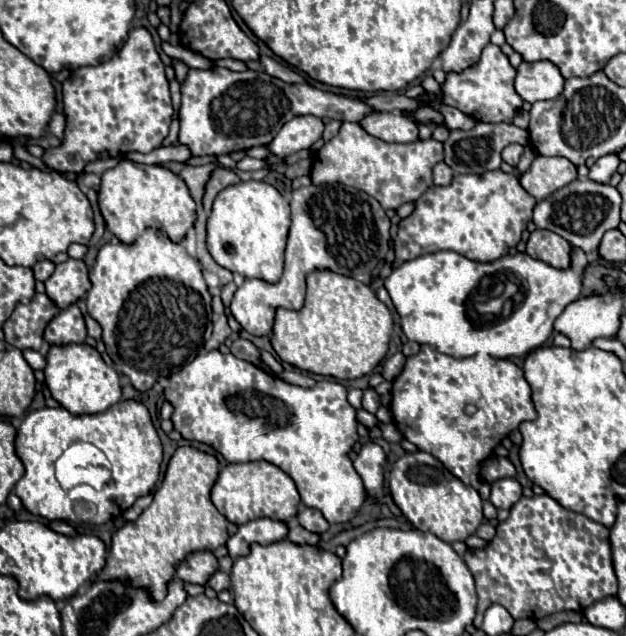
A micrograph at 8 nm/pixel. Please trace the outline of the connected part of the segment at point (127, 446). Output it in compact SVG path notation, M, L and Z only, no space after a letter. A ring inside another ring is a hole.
M124 400L110 406L106 412L92 416L72 416L64 408L42 408L30 412L18 426L16 452L24 462L24 476L16 482L16 496L22 500L24 508L46 520L62 520L68 524L94 524L100 526L126 508L130 508L140 496L148 496L160 476L162 444L152 418L142 402ZM88 440L94 444L112 464L112 478L104 490L62 490L54 476L56 458L72 444Z

